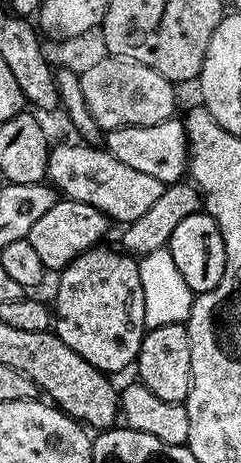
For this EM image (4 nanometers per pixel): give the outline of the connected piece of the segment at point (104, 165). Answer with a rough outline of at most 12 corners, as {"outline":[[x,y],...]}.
{"outline":[[55,143],[49,183],[125,226],[164,194],[160,178],[105,147]]}

